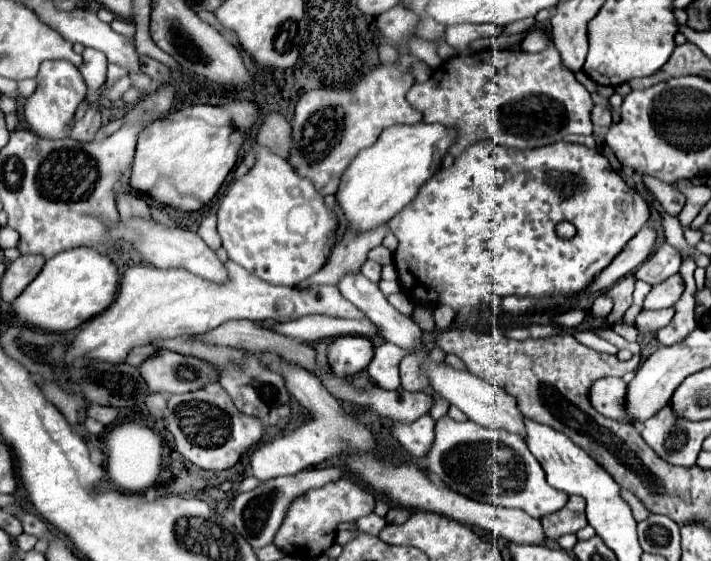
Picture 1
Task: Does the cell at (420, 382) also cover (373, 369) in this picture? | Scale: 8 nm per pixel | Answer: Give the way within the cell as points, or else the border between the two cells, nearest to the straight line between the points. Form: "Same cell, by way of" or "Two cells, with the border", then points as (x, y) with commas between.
Two cells, with the border (401, 387), (401, 380), (399, 377), (399, 365), (400, 362), (404, 359), (404, 356), (408, 355), (409, 353)

